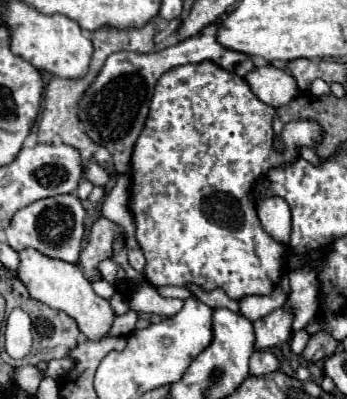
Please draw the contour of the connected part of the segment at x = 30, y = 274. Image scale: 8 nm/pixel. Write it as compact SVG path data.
M23 249L19 251L19 269L17 269L17 277L21 279L21 283L27 287L29 295L45 305L49 305L51 309L57 309L57 311L65 311L67 315L71 315L79 329L87 335L87 339L91 341L97 341L97 339L103 339L115 319L113 315L113 309L109 305L107 299L99 297L91 283L85 279L83 271L73 265L73 263L67 263L67 261L61 261L61 259L53 259L53 257L47 257L43 253L39 253L37 249Z

